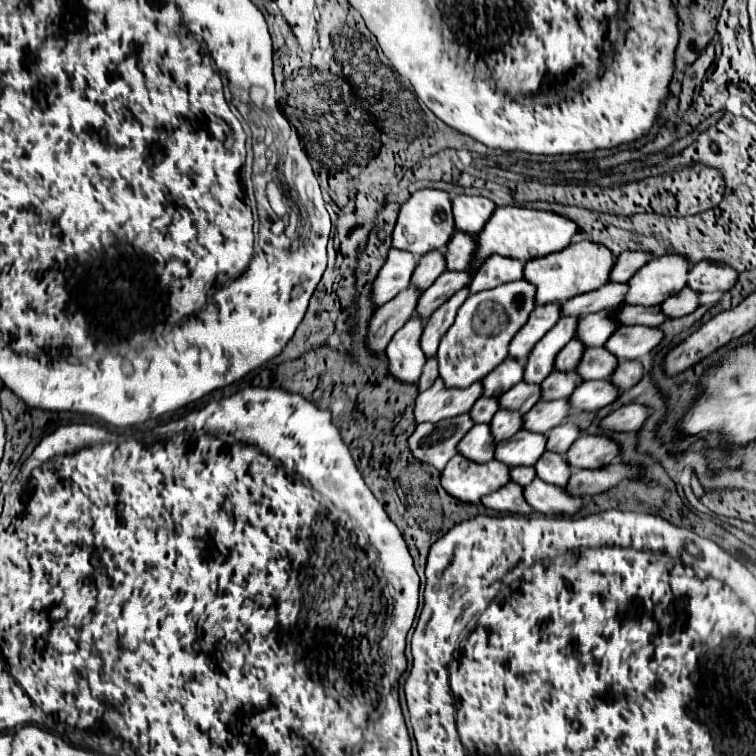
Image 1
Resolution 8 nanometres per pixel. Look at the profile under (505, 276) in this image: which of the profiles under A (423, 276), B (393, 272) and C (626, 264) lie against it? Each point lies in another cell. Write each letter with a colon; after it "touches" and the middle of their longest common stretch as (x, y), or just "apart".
A: apart
B: apart
C: apart

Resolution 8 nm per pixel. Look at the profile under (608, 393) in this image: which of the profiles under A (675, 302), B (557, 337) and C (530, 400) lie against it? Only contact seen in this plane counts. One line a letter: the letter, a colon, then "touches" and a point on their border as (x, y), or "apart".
A: apart
B: apart
C: apart

